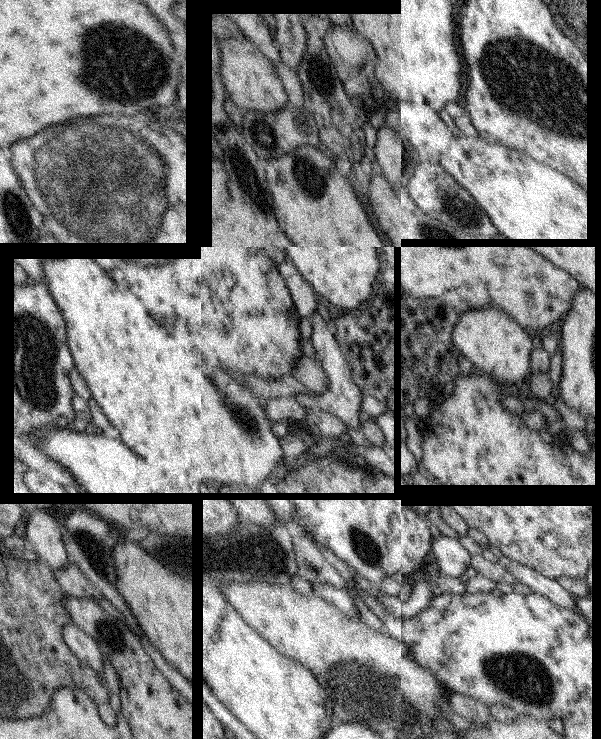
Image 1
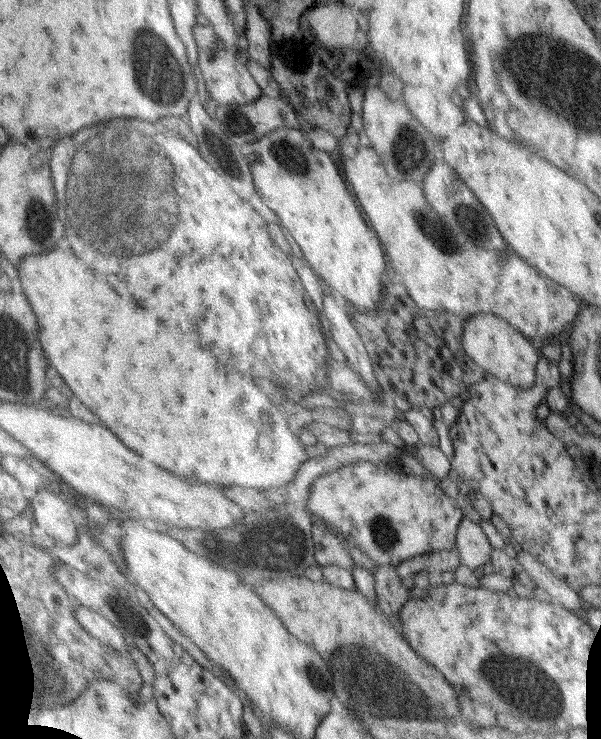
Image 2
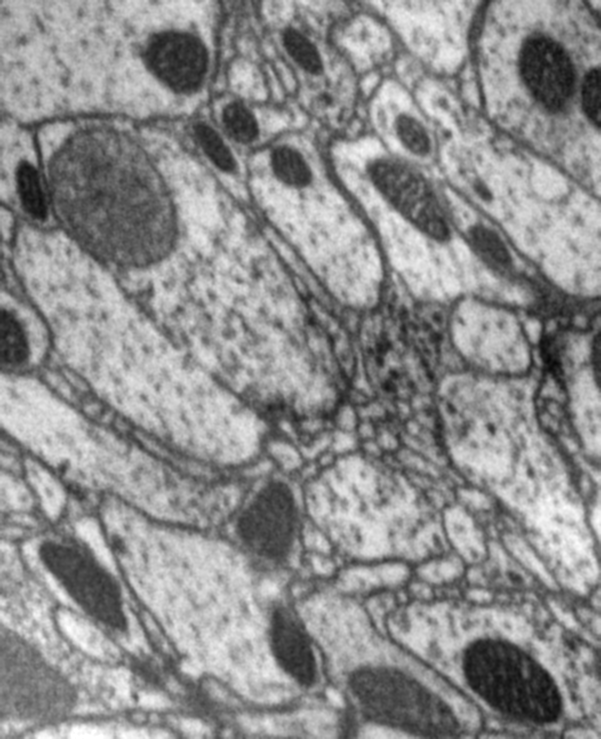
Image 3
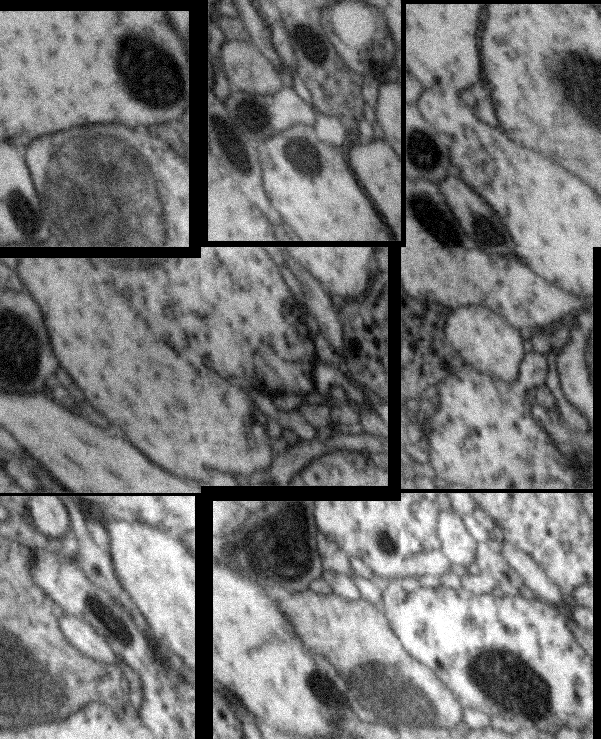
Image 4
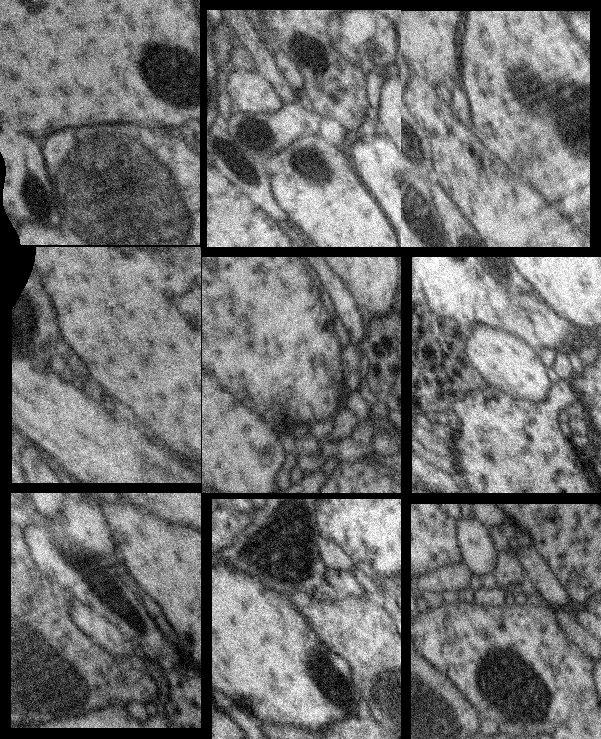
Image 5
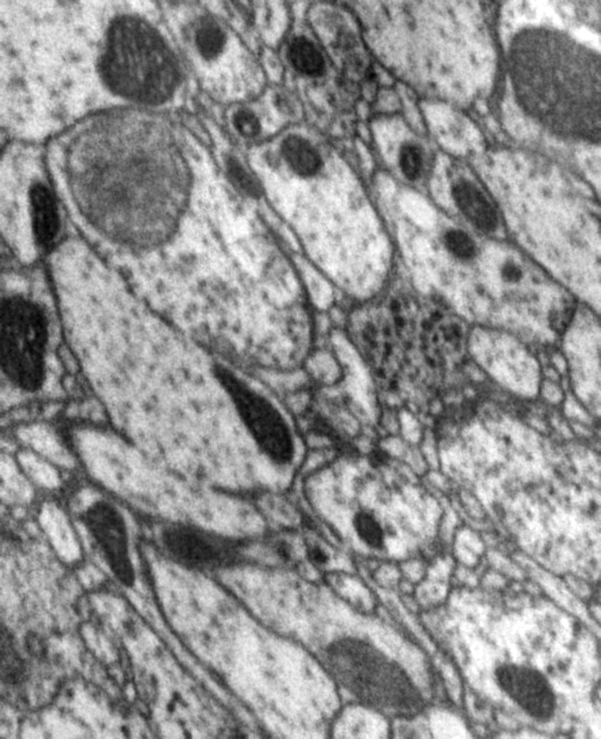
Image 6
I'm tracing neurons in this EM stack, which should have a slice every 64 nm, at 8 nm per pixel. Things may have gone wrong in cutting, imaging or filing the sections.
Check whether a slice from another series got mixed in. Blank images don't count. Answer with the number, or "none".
none

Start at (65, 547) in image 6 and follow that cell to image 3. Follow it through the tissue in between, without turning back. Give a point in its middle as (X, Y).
(54, 495)

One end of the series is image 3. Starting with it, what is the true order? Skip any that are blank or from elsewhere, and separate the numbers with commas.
3, 5, 4, 2, 1, 6

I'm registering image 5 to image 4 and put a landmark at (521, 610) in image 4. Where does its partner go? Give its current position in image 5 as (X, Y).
(529, 616)

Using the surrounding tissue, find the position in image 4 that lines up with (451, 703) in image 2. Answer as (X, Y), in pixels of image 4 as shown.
(450, 705)

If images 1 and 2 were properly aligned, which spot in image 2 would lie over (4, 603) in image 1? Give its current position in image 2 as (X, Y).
(19, 586)

